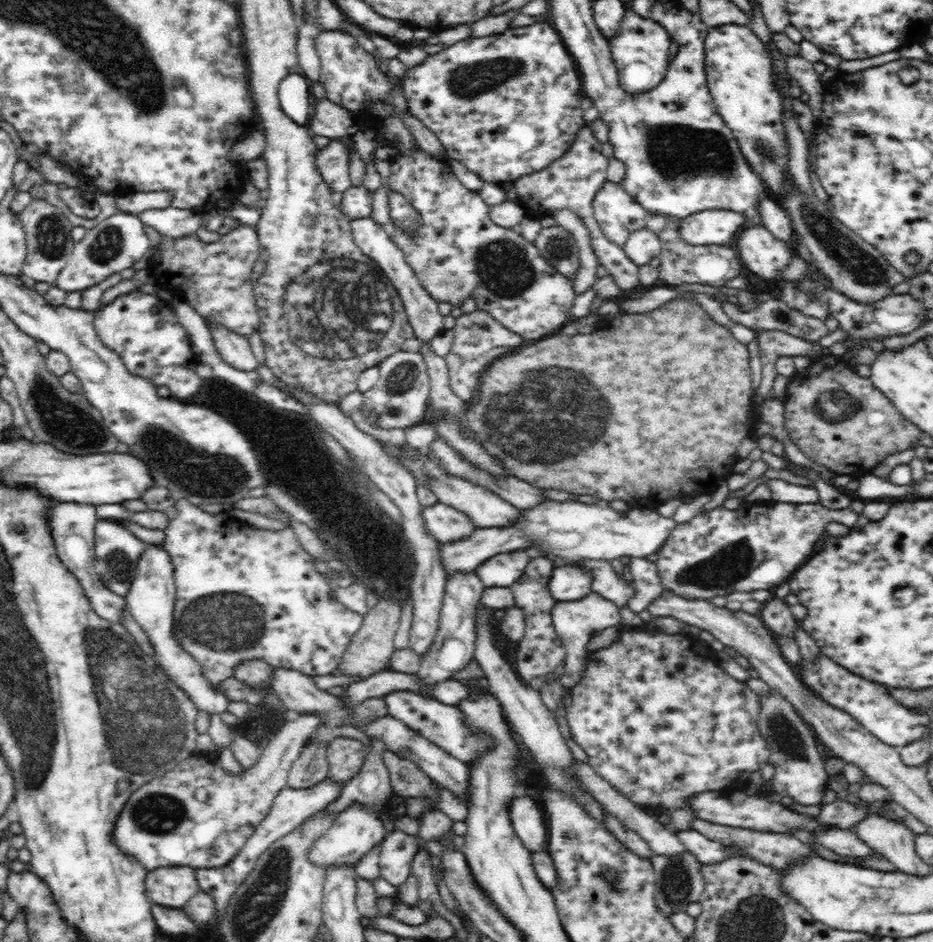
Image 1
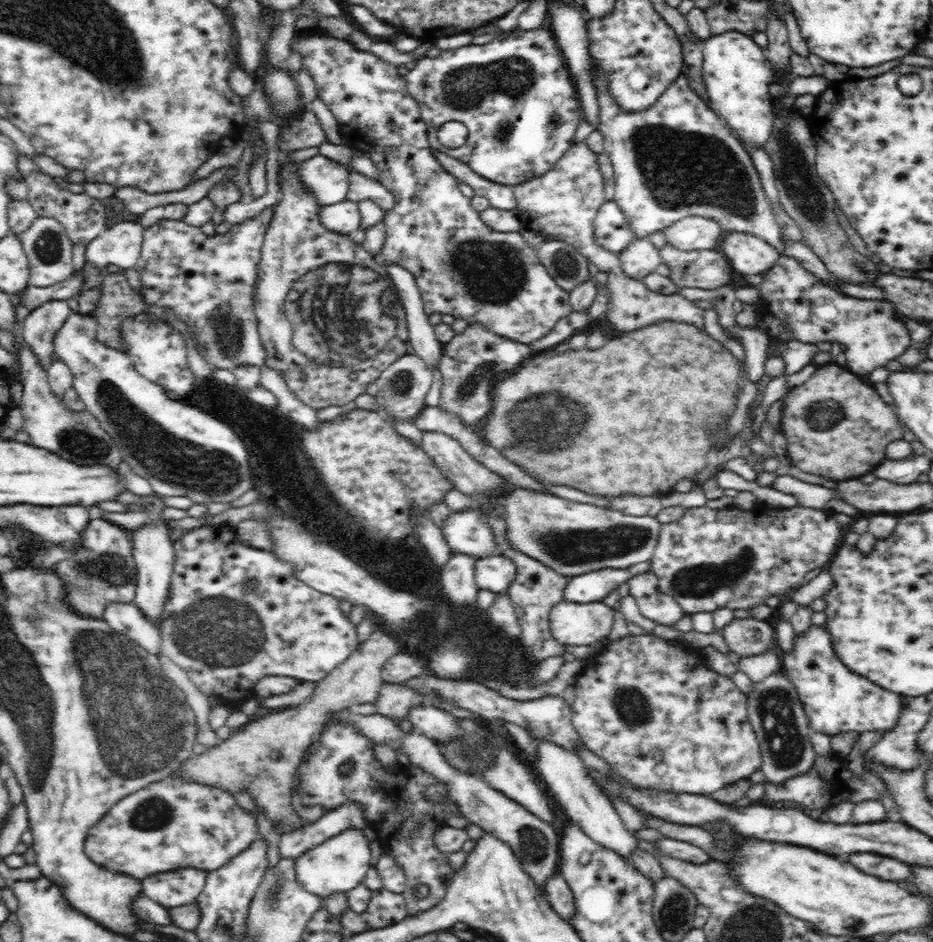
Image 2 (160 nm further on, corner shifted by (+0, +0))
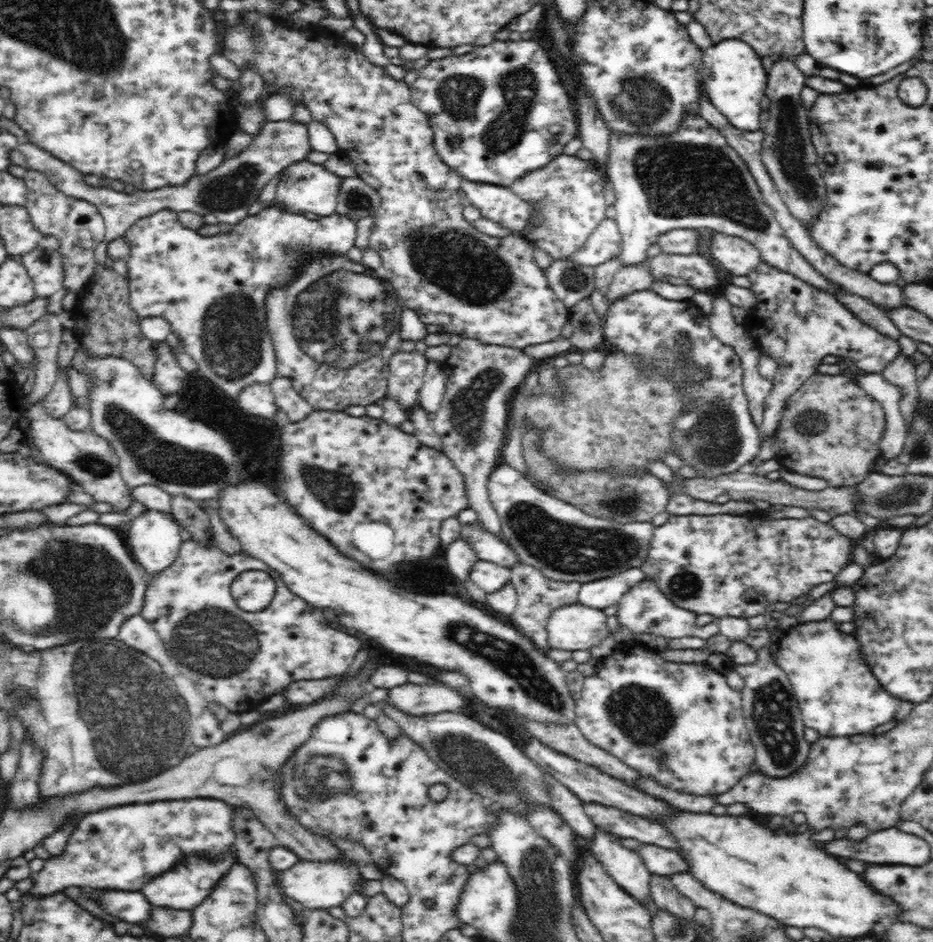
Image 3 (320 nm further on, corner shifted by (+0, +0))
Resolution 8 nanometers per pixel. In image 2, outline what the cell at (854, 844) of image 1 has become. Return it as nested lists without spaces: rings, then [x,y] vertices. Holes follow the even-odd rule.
[[[860,852],[858,854],[850,854],[844,859],[854,864],[858,870],[862,870],[876,878],[890,880],[890,882],[902,883],[906,882],[906,880],[911,880],[912,877],[910,865],[882,854]]]

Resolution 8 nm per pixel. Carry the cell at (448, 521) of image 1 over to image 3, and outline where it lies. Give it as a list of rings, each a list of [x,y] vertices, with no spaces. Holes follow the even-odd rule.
[[[480,521],[472,526],[462,525],[460,536],[461,540],[471,544],[473,552],[480,560],[494,562],[510,570],[514,569],[520,560],[511,546],[507,546],[494,533],[484,529]]]

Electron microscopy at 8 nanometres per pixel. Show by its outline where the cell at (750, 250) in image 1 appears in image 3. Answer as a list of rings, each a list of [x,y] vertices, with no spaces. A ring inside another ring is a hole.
[[[722,233],[710,238],[710,256],[736,276],[747,275],[762,262],[759,250],[751,242]]]

